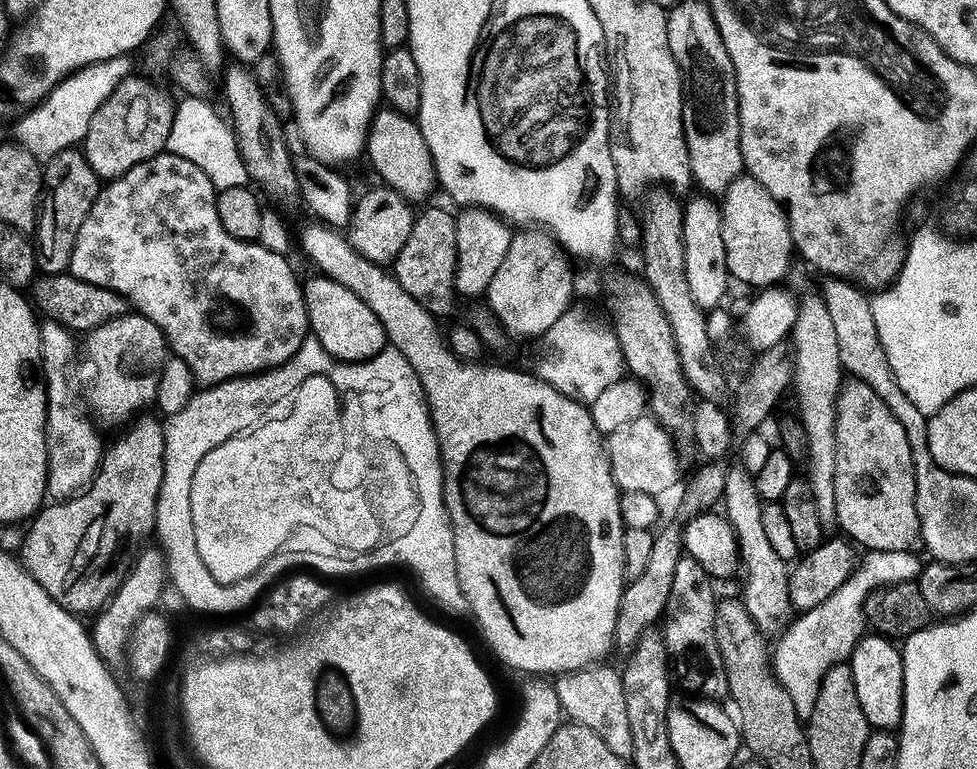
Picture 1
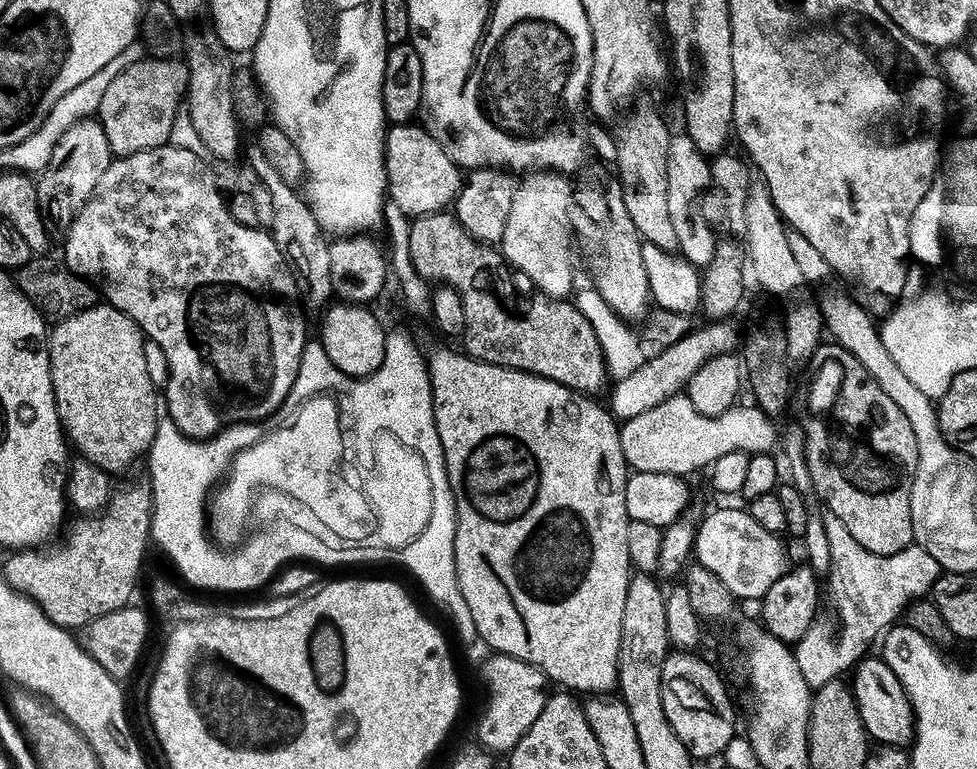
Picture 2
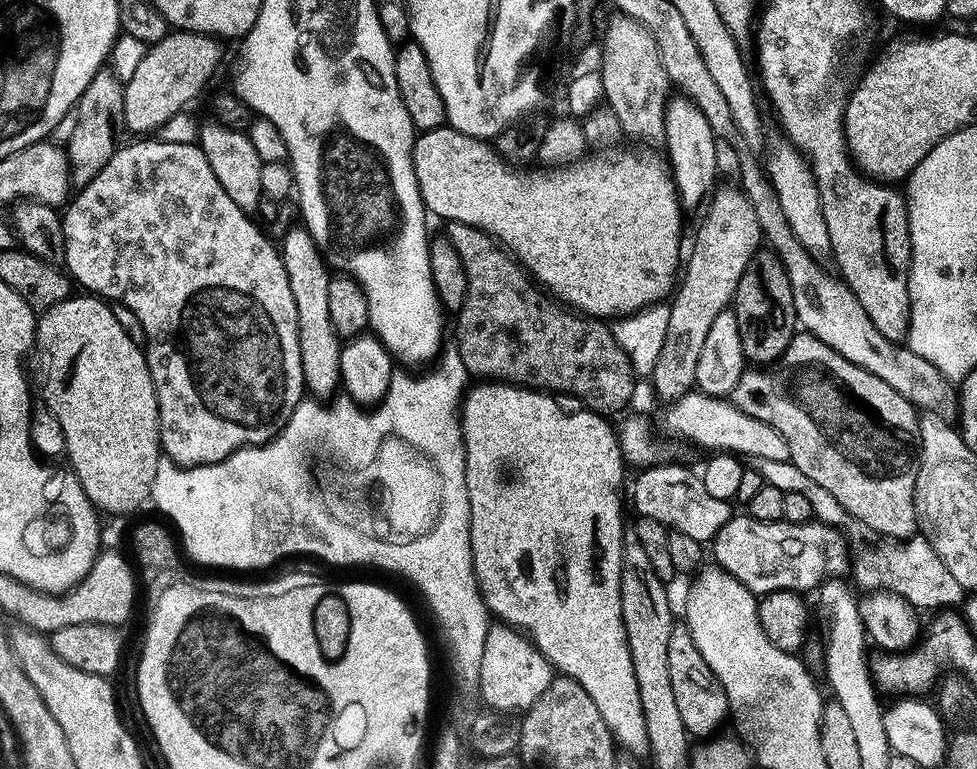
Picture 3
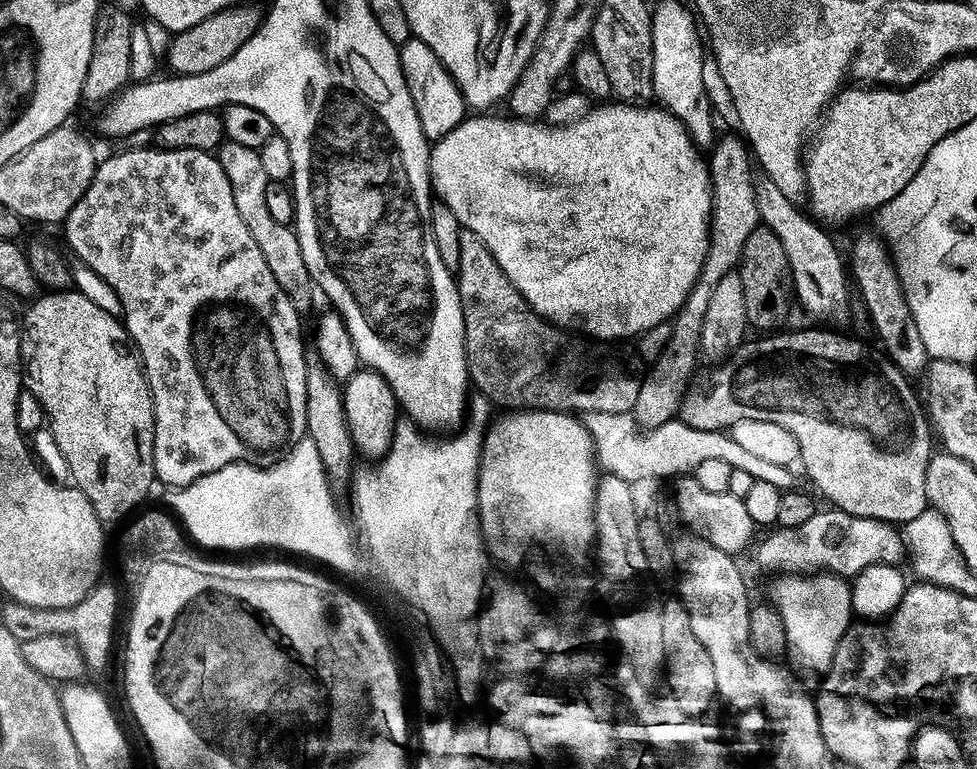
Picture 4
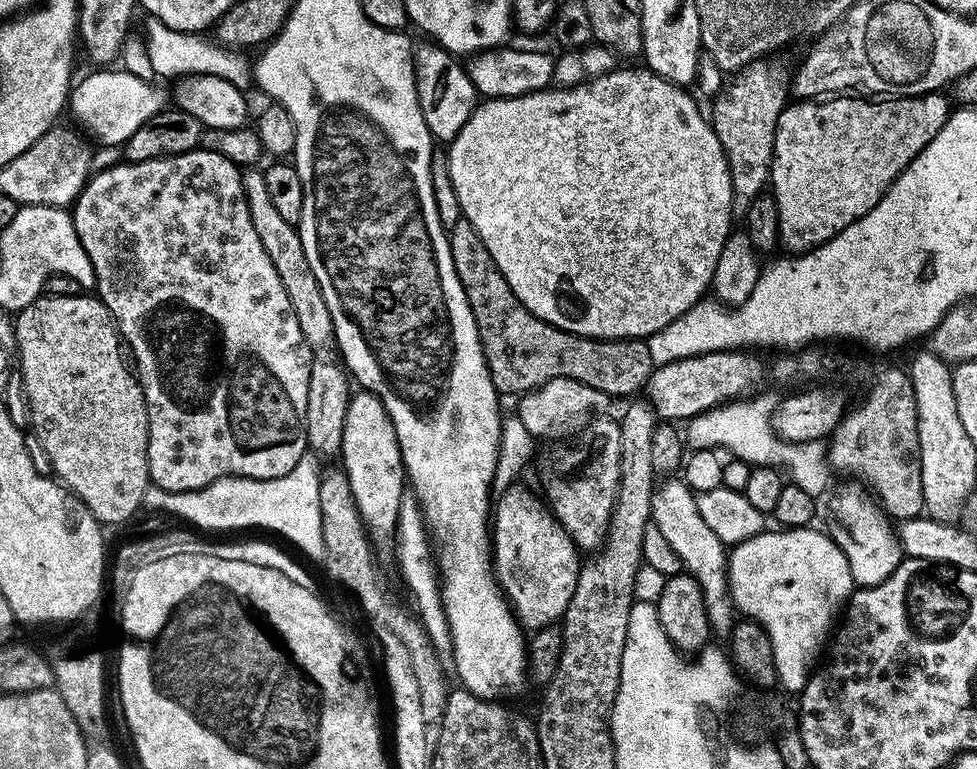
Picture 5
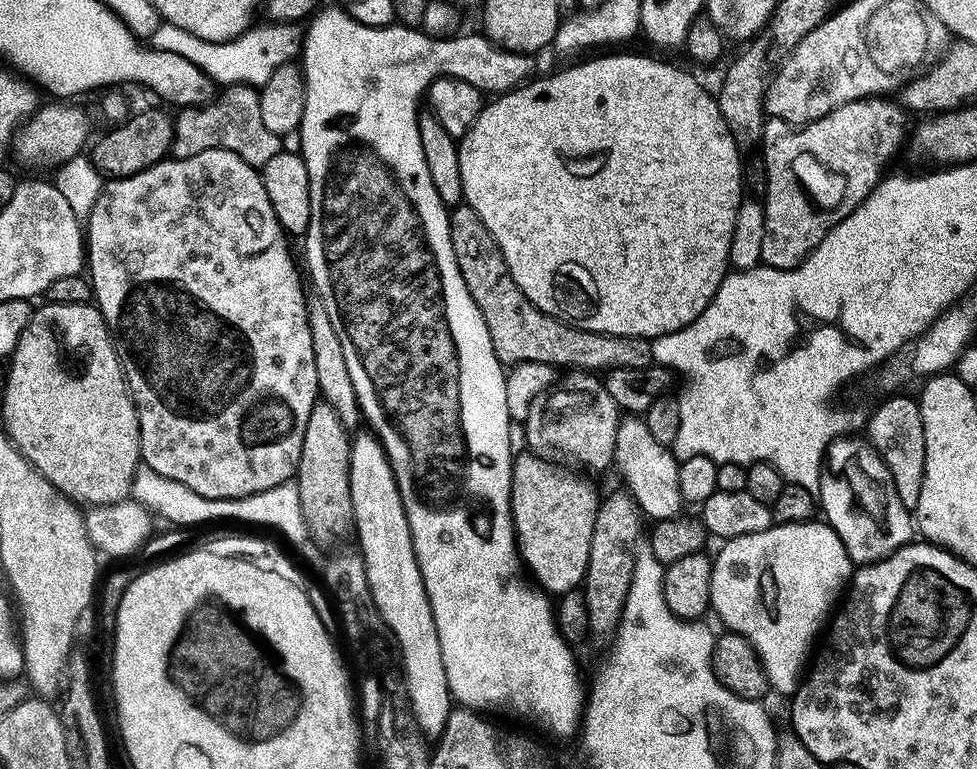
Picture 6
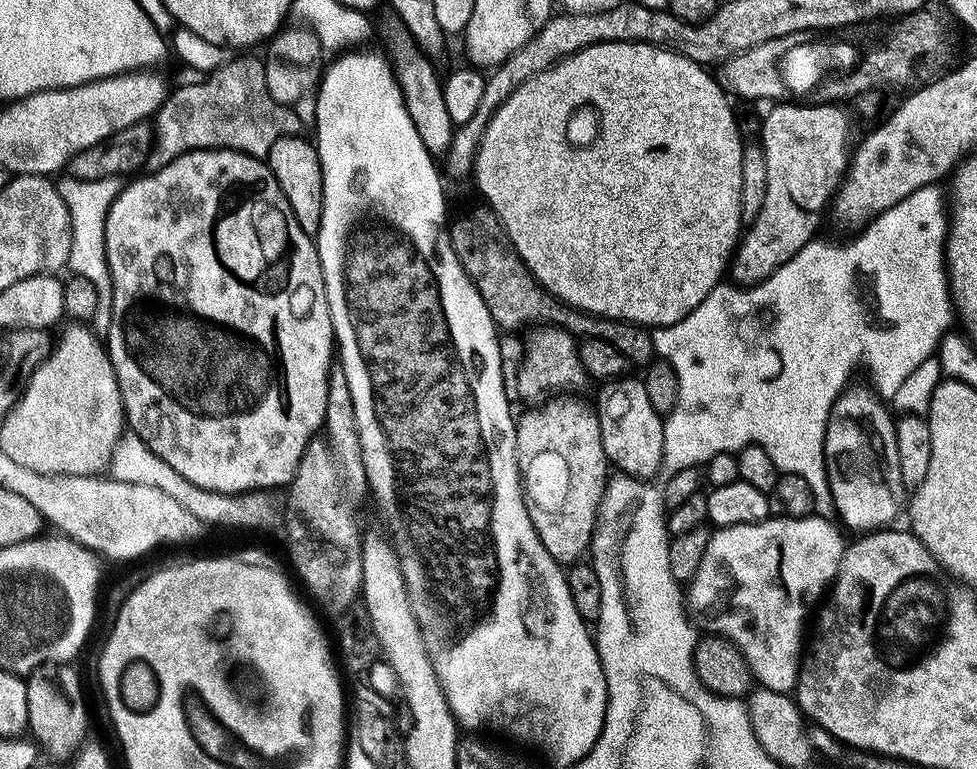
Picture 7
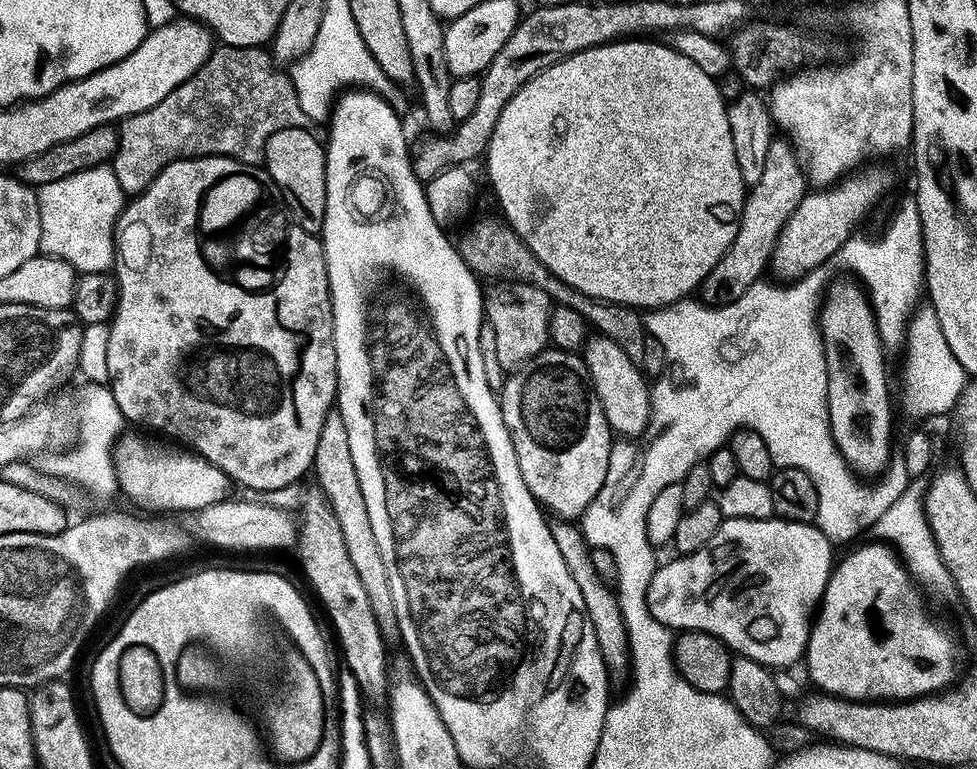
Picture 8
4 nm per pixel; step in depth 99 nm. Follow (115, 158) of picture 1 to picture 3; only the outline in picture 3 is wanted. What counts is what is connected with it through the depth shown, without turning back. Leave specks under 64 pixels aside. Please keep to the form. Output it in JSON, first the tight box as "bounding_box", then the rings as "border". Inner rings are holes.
{"bounding_box":[123,30,224,134],"border":[[[172,30],[151,45],[145,51],[142,62],[130,74],[128,80],[123,81],[124,86],[124,128],[127,131],[140,132],[136,134],[152,134],[159,130],[164,123],[179,112],[185,111],[187,105],[208,84],[208,79],[216,72],[224,52],[220,49],[221,41],[217,37],[210,36],[206,32],[186,32]]]}

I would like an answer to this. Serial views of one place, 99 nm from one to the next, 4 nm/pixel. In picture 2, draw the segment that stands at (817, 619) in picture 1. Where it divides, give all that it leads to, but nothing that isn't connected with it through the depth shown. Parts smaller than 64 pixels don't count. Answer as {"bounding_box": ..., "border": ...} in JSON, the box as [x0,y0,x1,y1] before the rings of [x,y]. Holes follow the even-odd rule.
{"bounding_box":[794,511,942,690],"border":[[[829,511],[823,513],[823,518],[832,559],[831,569],[826,576],[826,592],[832,595],[832,604],[840,619],[840,637],[831,640],[823,623],[817,622],[794,646],[798,670],[802,670],[802,678],[813,690],[851,673],[869,655],[868,647],[875,640],[877,643],[882,633],[895,625],[892,623],[898,620],[904,609],[913,600],[931,593],[942,571],[940,563],[930,558],[930,554],[926,554],[926,550],[915,542],[908,548],[898,550],[898,554],[879,556],[854,542],[850,530],[842,526],[842,518]]]}

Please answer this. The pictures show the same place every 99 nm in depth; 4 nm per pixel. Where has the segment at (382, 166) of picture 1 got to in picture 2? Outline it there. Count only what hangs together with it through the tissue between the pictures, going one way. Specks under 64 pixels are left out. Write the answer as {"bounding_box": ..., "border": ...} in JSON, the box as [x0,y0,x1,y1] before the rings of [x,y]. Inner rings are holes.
{"bounding_box":[386,123,462,218],"border":[[[415,123],[397,124],[386,134],[388,192],[395,207],[415,218],[429,212],[443,212],[455,201],[462,187],[461,169],[444,148],[424,128]]]}

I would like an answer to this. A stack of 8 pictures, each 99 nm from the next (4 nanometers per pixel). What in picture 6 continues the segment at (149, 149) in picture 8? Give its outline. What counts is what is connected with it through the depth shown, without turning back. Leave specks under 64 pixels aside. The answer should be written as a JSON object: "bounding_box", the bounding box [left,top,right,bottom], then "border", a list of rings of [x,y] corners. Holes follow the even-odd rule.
{"bounding_box":[171,84,282,169],"border":[[[230,84],[223,89],[224,93],[200,104],[184,106],[175,113],[176,136],[172,140],[171,155],[177,160],[202,154],[202,150],[221,148],[238,154],[251,168],[263,169],[270,158],[282,150],[281,137],[266,128],[259,110],[260,93],[249,84]]]}

